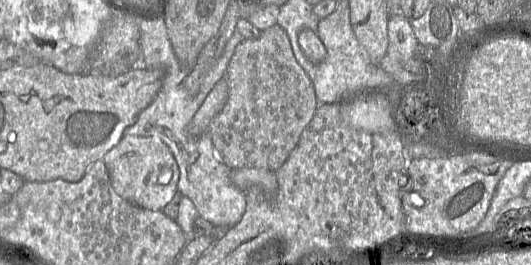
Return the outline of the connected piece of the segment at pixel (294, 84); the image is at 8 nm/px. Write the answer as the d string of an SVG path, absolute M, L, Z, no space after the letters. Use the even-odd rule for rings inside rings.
M277 23L262 31L257 39L242 40L235 48L225 78L229 86L228 100L209 127L217 155L230 169L263 168L277 171L297 146L320 104L313 83L296 60L284 29Z

